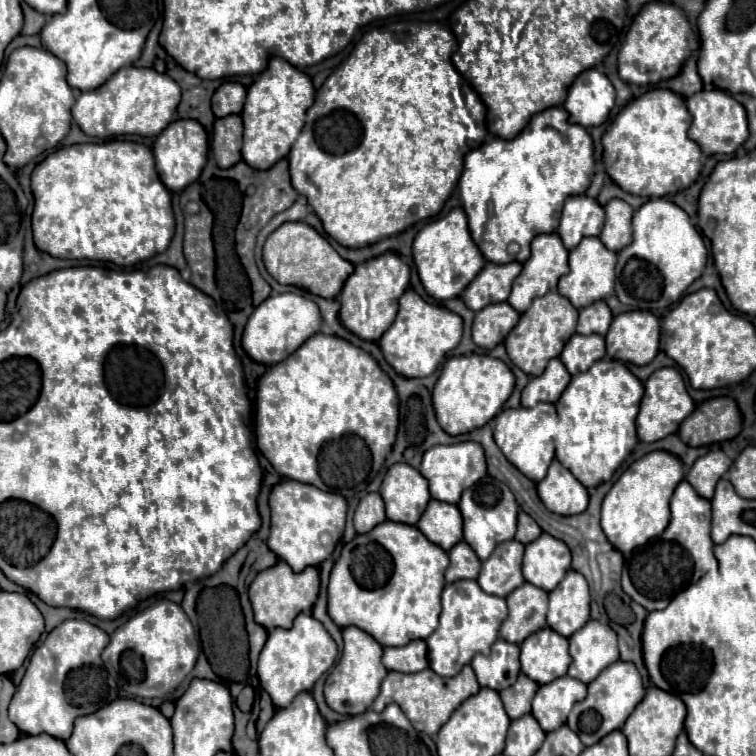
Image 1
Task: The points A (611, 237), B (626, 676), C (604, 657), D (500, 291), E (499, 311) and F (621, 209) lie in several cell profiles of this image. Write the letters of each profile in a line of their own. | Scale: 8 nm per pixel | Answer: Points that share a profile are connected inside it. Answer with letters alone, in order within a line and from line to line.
A F
B
C
D
E

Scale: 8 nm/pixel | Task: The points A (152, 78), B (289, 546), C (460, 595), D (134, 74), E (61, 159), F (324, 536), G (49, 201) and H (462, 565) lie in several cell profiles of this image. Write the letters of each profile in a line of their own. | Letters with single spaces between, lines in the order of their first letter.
A D
B F
C
E G
H

